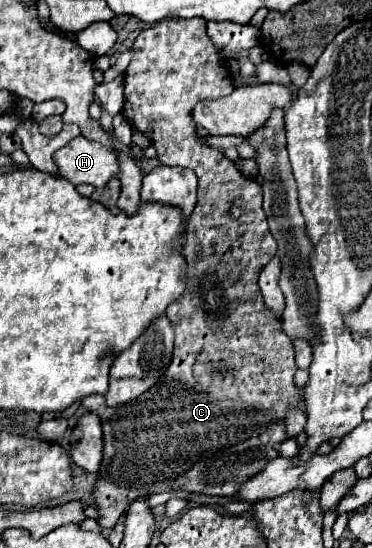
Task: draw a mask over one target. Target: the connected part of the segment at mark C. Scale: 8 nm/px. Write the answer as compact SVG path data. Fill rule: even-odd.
M163 19L155 27L141 31L133 43L133 61L125 73L123 117L133 129L149 137L163 165L195 171L199 195L197 207L187 223L187 239L183 245L183 257L187 261L185 295L167 307L167 317L175 329L171 365L157 385L129 403L109 407L103 395L89 395L81 401L83 407L101 417L103 425L103 461L91 493L99 511L97 523L101 529L115 527L127 509L127 503L143 495L183 489L191 493L233 497L243 481L259 473L279 455L275 443L287 439L285 411L289 407L299 407L299 395L293 383L297 365L291 339L281 331L281 321L265 307L257 287L261 269L277 253L277 243L265 223L263 191L259 183L245 177L223 151L209 147L207 141L197 135L197 125L193 121L193 107L199 101L219 99L235 89L227 61L209 39L205 25L205 19ZM231 207L241 211L237 219L231 217ZM219 225L227 231L219 231Z

